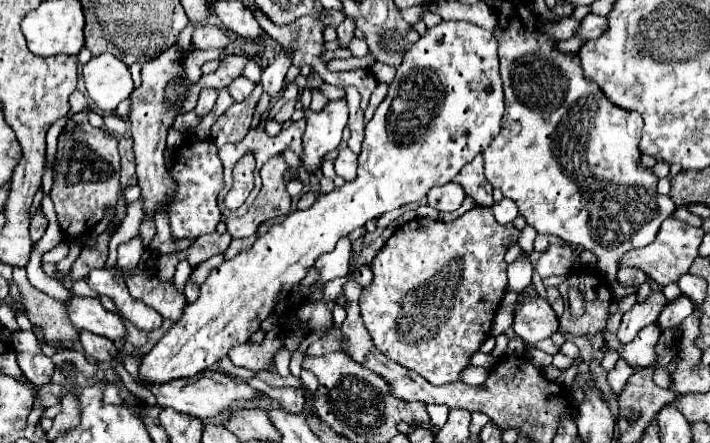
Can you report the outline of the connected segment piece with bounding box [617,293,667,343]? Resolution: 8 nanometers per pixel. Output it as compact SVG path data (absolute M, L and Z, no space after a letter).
M651 293L651 297L641 303L641 305L633 305L633 309L629 309L625 315L623 315L623 321L621 321L621 327L617 329L617 339L621 343L629 343L637 337L637 333L645 327L645 325L651 325L657 321L659 313L663 311L663 307L667 305L663 293Z

